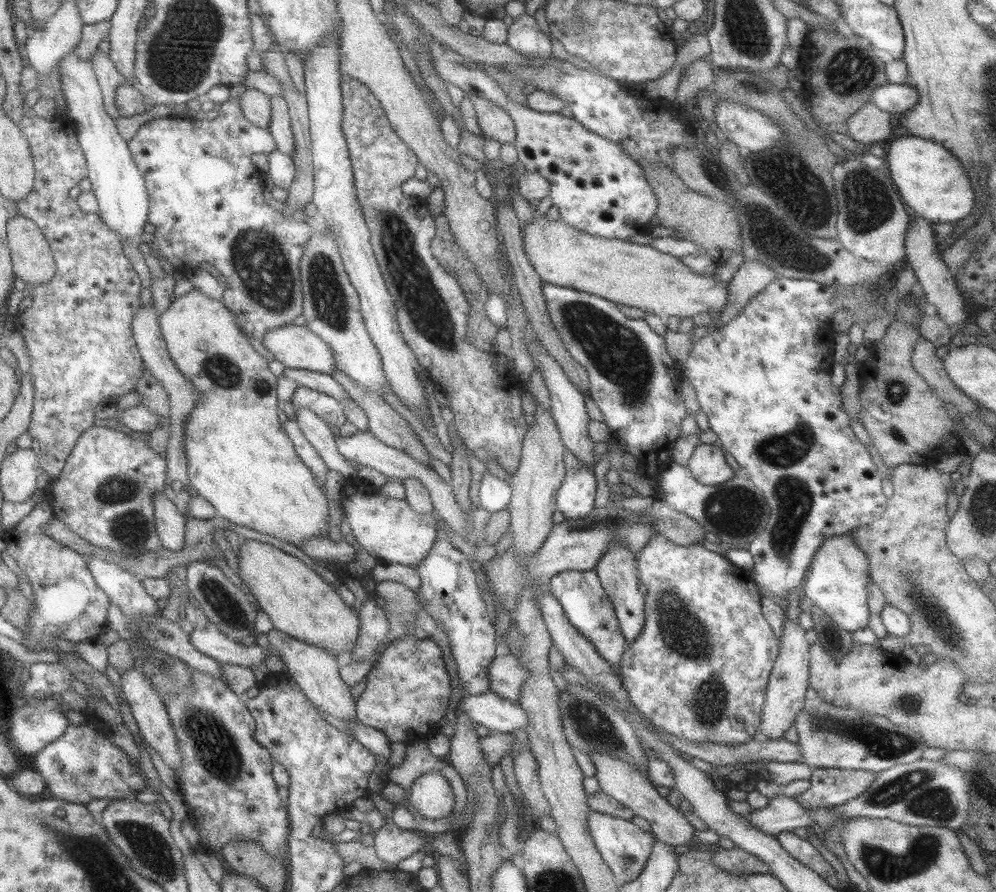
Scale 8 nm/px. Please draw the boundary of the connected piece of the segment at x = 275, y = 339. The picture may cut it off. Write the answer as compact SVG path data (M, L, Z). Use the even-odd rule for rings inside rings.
M282 325L262 336L266 350L288 368L331 374L335 366L330 347L305 325Z

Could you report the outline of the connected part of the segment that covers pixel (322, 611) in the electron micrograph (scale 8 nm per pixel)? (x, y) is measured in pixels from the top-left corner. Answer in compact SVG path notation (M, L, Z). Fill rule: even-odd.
M241 538L237 558L241 579L247 584L250 593L259 603L259 608L268 614L274 629L281 630L298 640L306 641L308 644L328 649L340 660L347 660L351 656L351 650L359 632L358 613L355 613L352 607L342 601L330 583L323 580L316 571L309 568L296 556L261 541Z

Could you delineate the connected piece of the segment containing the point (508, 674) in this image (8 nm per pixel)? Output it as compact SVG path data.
M517 654L496 655L487 669L492 692L506 700L519 702L522 683L529 672Z

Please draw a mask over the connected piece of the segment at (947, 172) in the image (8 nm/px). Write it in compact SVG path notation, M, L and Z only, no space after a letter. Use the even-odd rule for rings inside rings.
M903 135L891 142L888 154L885 155L888 160L888 175L895 183L910 214L924 216L924 219L932 224L956 224L971 214L975 191L970 184L966 168L947 148L920 136Z

